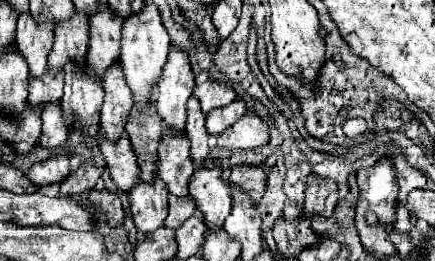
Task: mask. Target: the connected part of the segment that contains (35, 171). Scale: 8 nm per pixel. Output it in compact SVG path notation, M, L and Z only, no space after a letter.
M70 156L50 158L44 164L36 164L30 168L28 178L34 186L52 186L60 184L70 174Z

